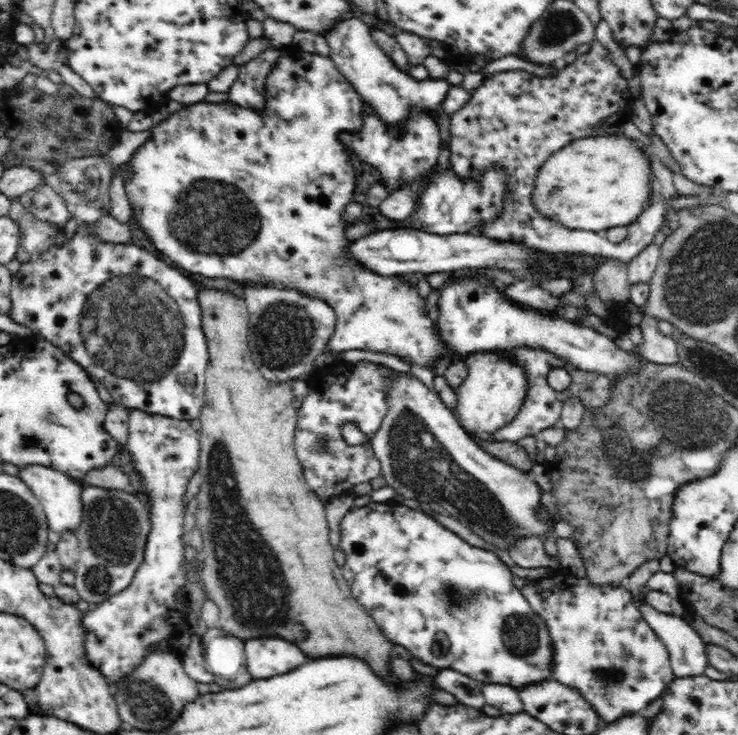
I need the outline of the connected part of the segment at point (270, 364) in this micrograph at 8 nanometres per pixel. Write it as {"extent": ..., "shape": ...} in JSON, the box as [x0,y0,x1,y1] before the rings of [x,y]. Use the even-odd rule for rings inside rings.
{"extent":[238,286,336,384],"shape":[[[278,286],[242,287],[238,292],[245,300],[249,316],[248,346],[254,364],[260,369],[266,380],[280,384],[289,379],[312,377],[315,372],[316,358],[326,351],[336,325],[335,310],[323,300],[306,296],[294,289]]]}

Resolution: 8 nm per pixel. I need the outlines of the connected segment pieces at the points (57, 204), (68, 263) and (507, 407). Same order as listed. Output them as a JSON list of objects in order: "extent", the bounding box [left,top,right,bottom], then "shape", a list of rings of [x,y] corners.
[{"extent":[19,185,72,228],"shape":[[[49,185],[20,195],[19,201],[38,220],[54,223],[61,228],[72,217],[65,200]]]},{"extent":[10,222,209,420],"shape":[[[79,222],[72,239],[67,240],[62,246],[52,245],[35,260],[22,264],[19,271],[12,276],[10,314],[13,322],[28,326],[35,331],[40,339],[49,340],[52,344],[61,348],[70,358],[78,362],[86,372],[99,380],[107,388],[115,402],[119,402],[128,409],[143,410],[151,415],[160,414],[176,420],[196,420],[202,412],[205,403],[205,372],[208,366],[209,352],[204,331],[202,330],[201,306],[199,305],[196,288],[188,276],[184,276],[180,270],[168,266],[164,260],[146,249],[131,245],[119,245],[98,239],[88,223]]]},{"extent":[453,351,527,442],"shape":[[[482,351],[480,354],[472,354],[464,358],[468,367],[467,377],[464,382],[455,389],[457,394],[456,407],[453,408],[458,424],[475,440],[483,442],[494,441],[494,434],[514,420],[516,414],[522,406],[522,401],[526,396],[527,380],[524,369],[511,358],[501,356],[500,351]]]}]

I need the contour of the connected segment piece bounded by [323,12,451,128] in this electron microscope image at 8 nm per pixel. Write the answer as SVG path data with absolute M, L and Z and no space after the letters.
M358 12L349 17L339 18L323 37L330 45L329 58L337 66L337 70L358 91L364 103L371 109L371 113L378 116L380 121L384 121L384 125L400 128L407 122L411 113L438 109L451 88L446 79L429 77L416 81L399 70L381 47L373 42L369 19Z

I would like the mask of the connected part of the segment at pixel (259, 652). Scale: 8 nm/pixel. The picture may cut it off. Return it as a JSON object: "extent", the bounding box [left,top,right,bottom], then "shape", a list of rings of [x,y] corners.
{"extent":[244,638,306,678],"shape":[[[250,638],[244,648],[248,672],[254,678],[286,674],[306,660],[306,654],[284,638]]]}

